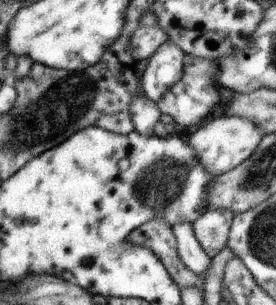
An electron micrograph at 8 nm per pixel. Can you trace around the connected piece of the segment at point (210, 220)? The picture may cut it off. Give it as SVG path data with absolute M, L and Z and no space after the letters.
M209 208L192 223L192 232L201 249L213 259L227 244L233 214L226 209Z

